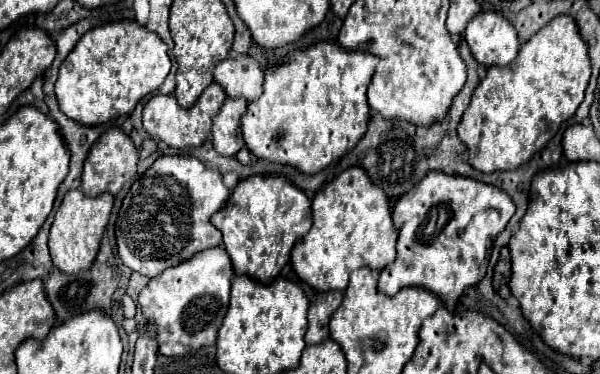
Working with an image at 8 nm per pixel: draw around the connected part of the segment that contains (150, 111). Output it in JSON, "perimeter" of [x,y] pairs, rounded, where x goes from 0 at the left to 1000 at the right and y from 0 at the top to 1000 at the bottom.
{"perimeter":[[[362,219],[348,225],[342,235],[342,246],[332,257],[332,267],[312,294],[295,278],[288,251],[282,251],[282,257],[262,251],[238,289],[238,342],[245,348],[248,364],[272,374],[278,390],[288,390],[288,396],[335,390],[352,364],[352,316],[362,305],[362,294],[368,289],[375,262],[378,262],[378,251],[372,246],[372,235]]]}

